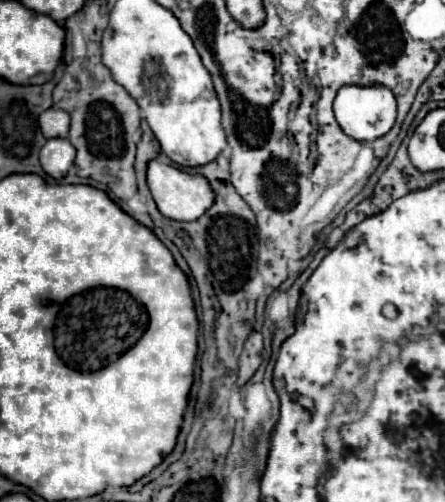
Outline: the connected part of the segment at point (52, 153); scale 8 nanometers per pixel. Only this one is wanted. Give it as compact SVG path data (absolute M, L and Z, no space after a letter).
M48 139L40 151L40 163L44 171L58 181L68 173L74 163L74 157L76 149L68 139Z

